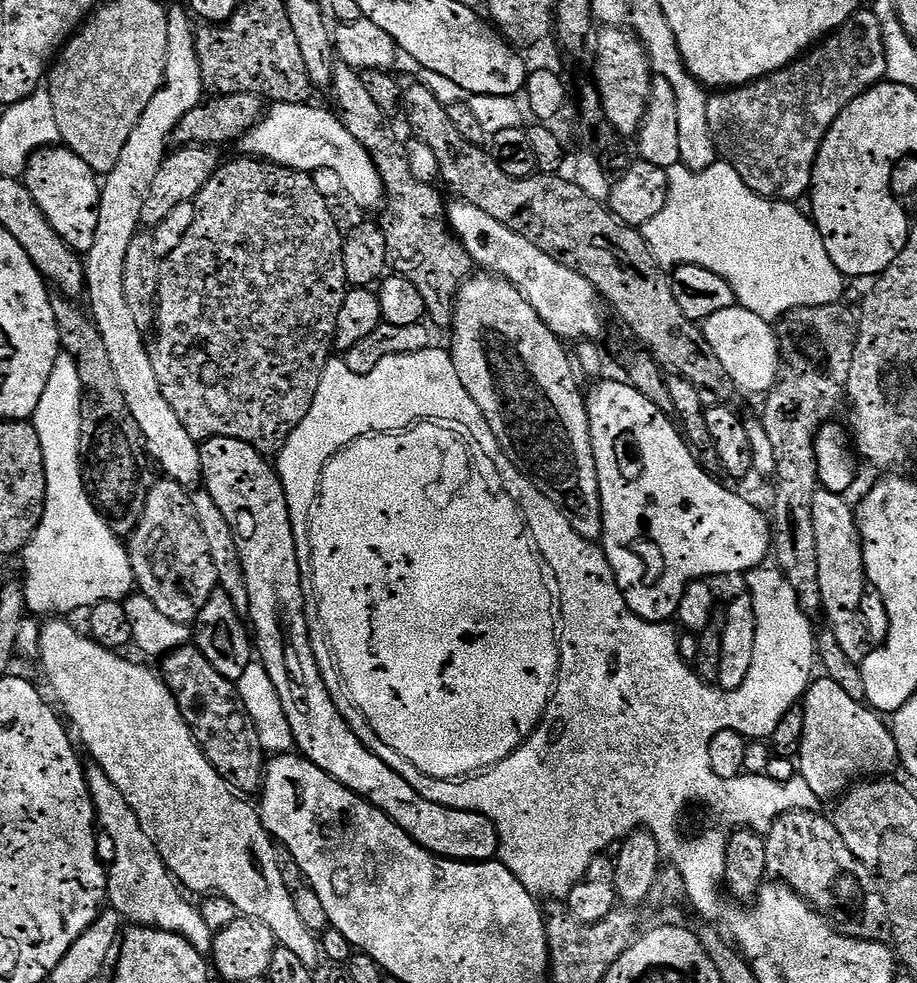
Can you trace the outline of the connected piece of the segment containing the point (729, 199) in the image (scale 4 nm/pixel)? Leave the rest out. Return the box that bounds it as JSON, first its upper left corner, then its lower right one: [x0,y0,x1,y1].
[642,162,846,322]

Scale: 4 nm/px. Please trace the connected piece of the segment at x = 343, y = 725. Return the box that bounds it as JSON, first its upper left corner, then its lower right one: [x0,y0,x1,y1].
[200,438,500,862]

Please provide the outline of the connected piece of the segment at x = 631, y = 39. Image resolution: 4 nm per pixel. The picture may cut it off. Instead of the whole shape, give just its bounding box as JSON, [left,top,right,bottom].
[594,27,654,138]

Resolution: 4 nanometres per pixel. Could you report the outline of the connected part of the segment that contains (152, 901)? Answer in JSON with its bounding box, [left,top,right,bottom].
[86,767,214,953]

